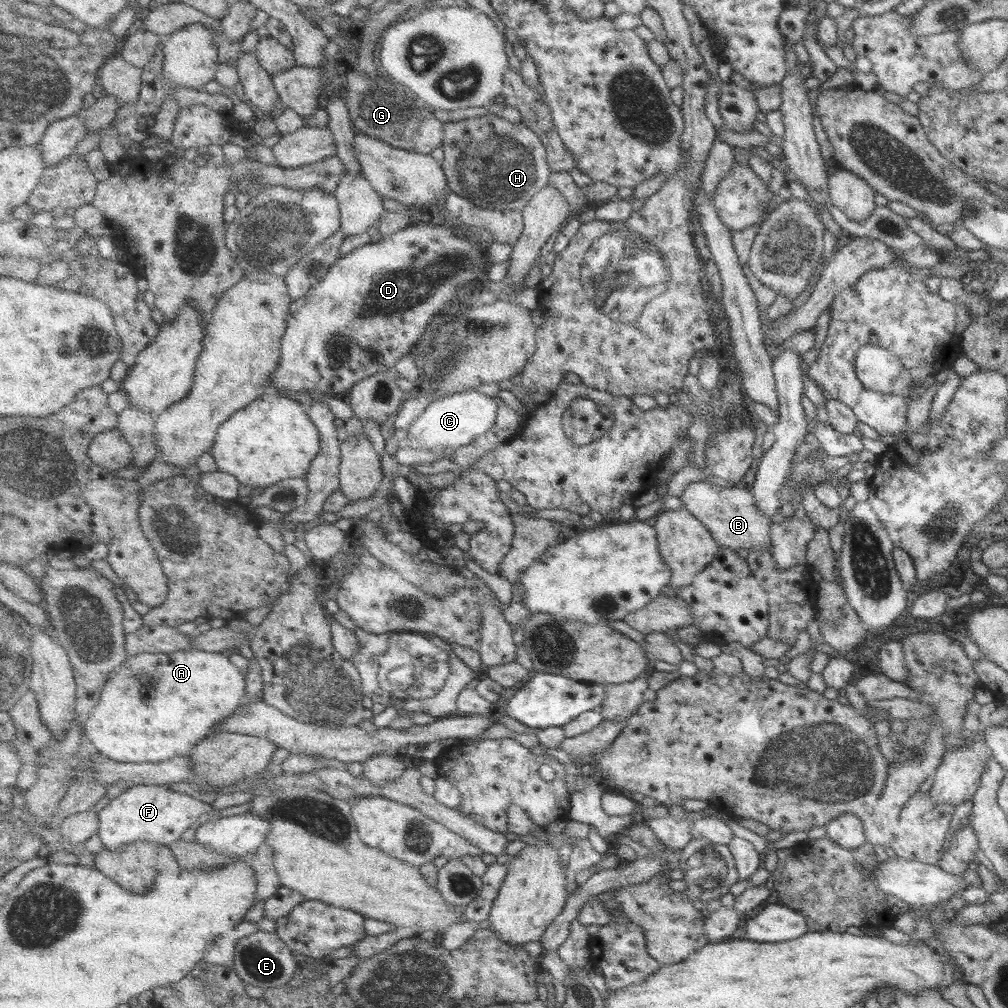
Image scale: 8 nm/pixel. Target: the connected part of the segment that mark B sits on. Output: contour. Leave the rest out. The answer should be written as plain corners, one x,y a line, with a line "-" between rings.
696,481
687,486
680,498
684,506
704,522
712,537
718,542
719,548
731,549
732,552
752,548
771,550
772,520
759,509
758,501
748,489
736,486
724,488
707,481

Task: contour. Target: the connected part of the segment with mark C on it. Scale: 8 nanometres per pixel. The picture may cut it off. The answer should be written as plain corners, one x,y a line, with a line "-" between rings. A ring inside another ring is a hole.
476,389
436,399
410,428
411,446
421,450
446,447
453,452
474,443
479,436
488,434
498,422
498,410
500,406
493,397

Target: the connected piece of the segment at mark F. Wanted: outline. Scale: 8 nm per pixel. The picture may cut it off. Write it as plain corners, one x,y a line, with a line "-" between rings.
134,785
100,812
99,836
111,851
123,851
132,843
150,841
170,846
178,842
186,830
198,826
199,822
216,811
213,804
206,804
190,794
182,794
168,785

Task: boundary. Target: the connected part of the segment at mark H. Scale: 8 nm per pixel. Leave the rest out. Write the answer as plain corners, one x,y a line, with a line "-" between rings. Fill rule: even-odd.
488,114
486,117
453,120
447,124
446,133
447,138
442,146
445,152
443,168
447,173
449,189
478,206
494,211
520,211
531,203
535,195
548,187
553,172
547,145
527,124
509,123
498,115

